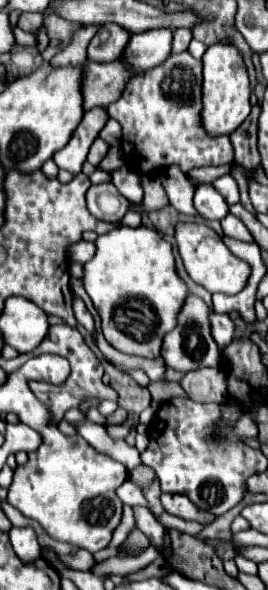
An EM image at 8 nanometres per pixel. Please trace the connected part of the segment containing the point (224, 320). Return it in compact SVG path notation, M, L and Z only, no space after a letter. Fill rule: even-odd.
M211 314L211 332L215 342L219 344L219 348L225 348L231 340L233 340L233 332L235 332L235 324L231 320L229 314Z

